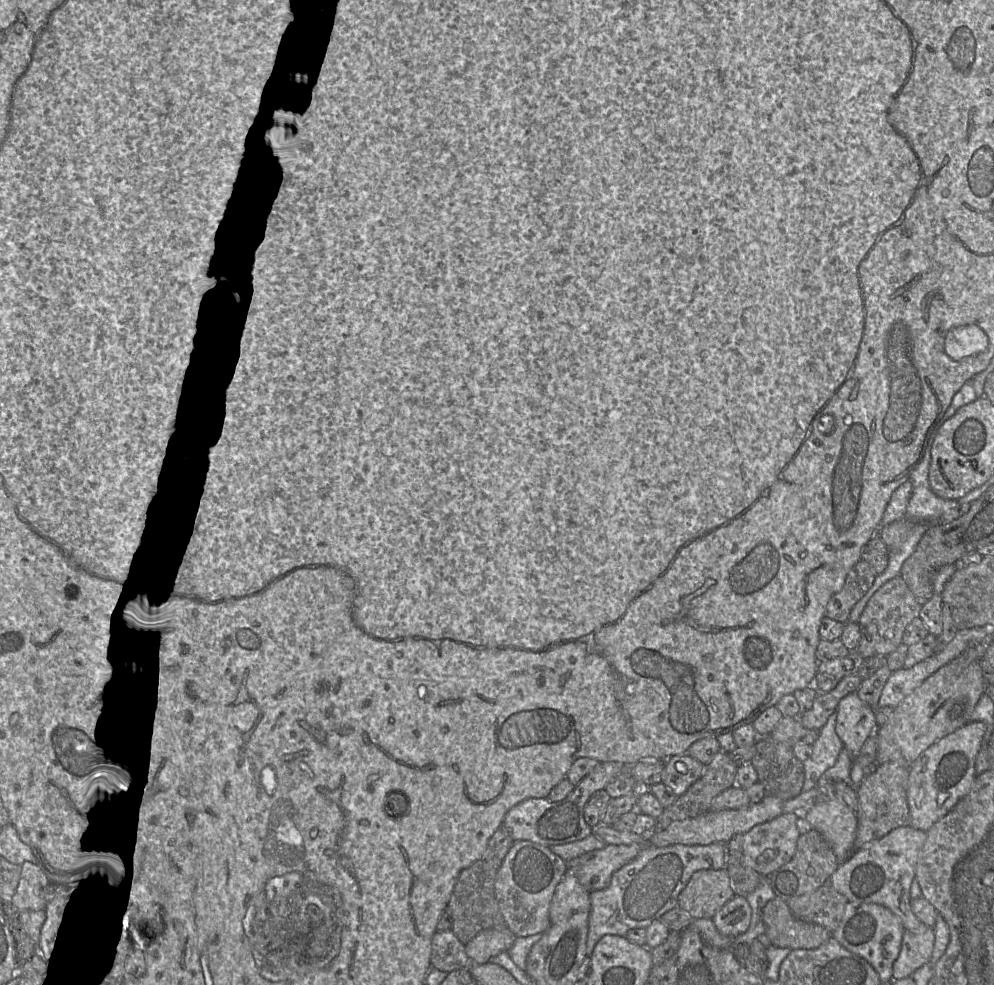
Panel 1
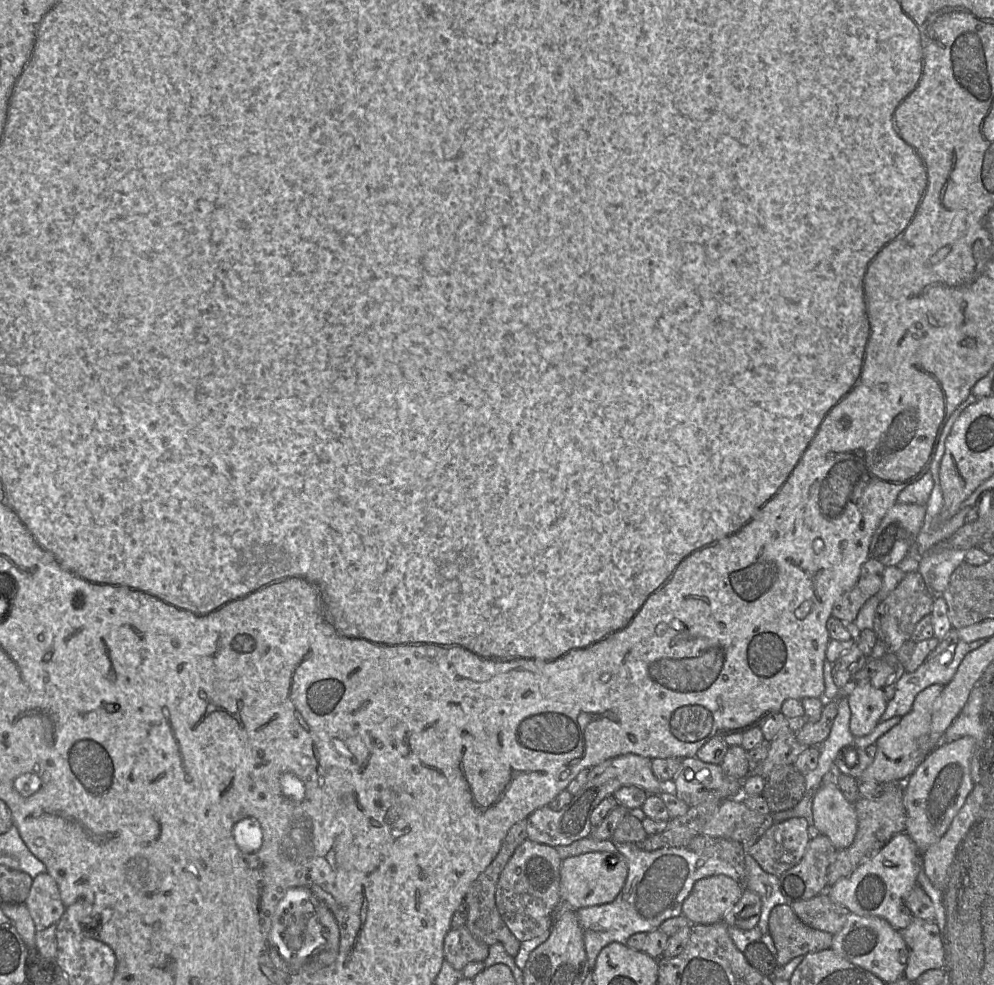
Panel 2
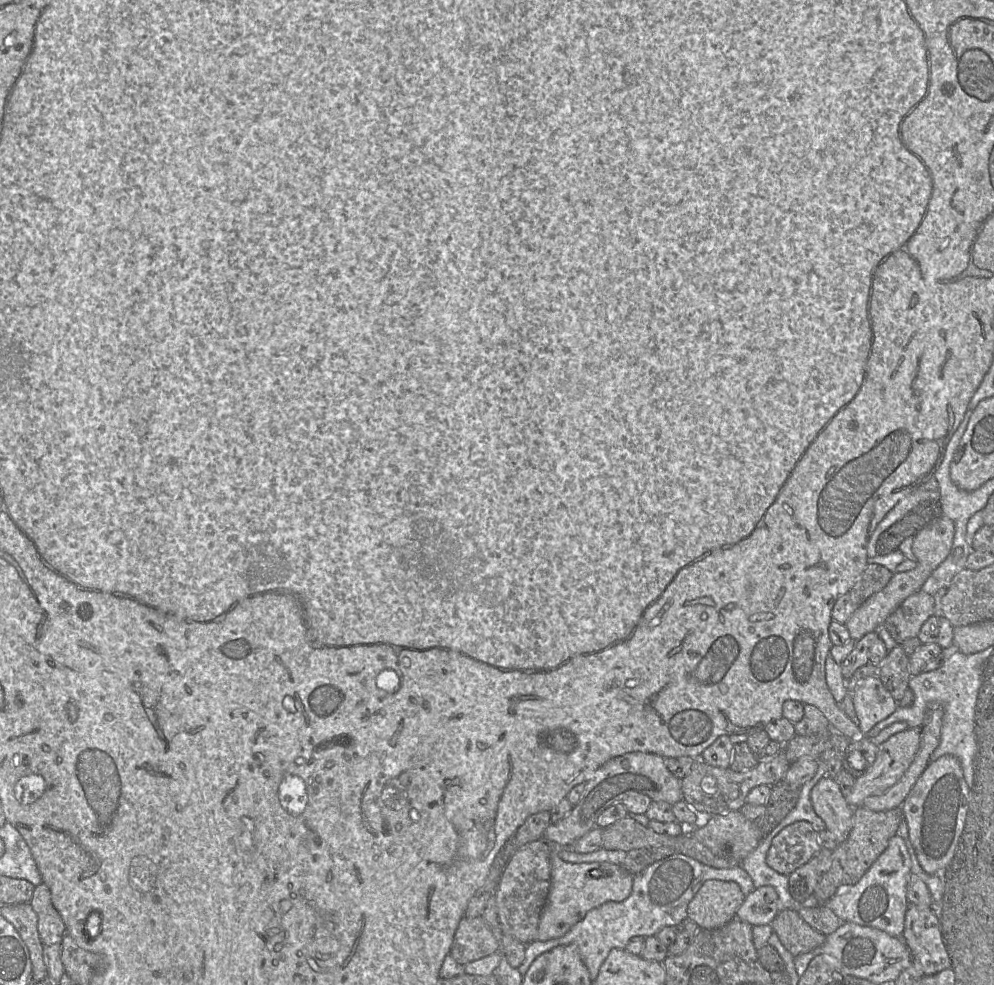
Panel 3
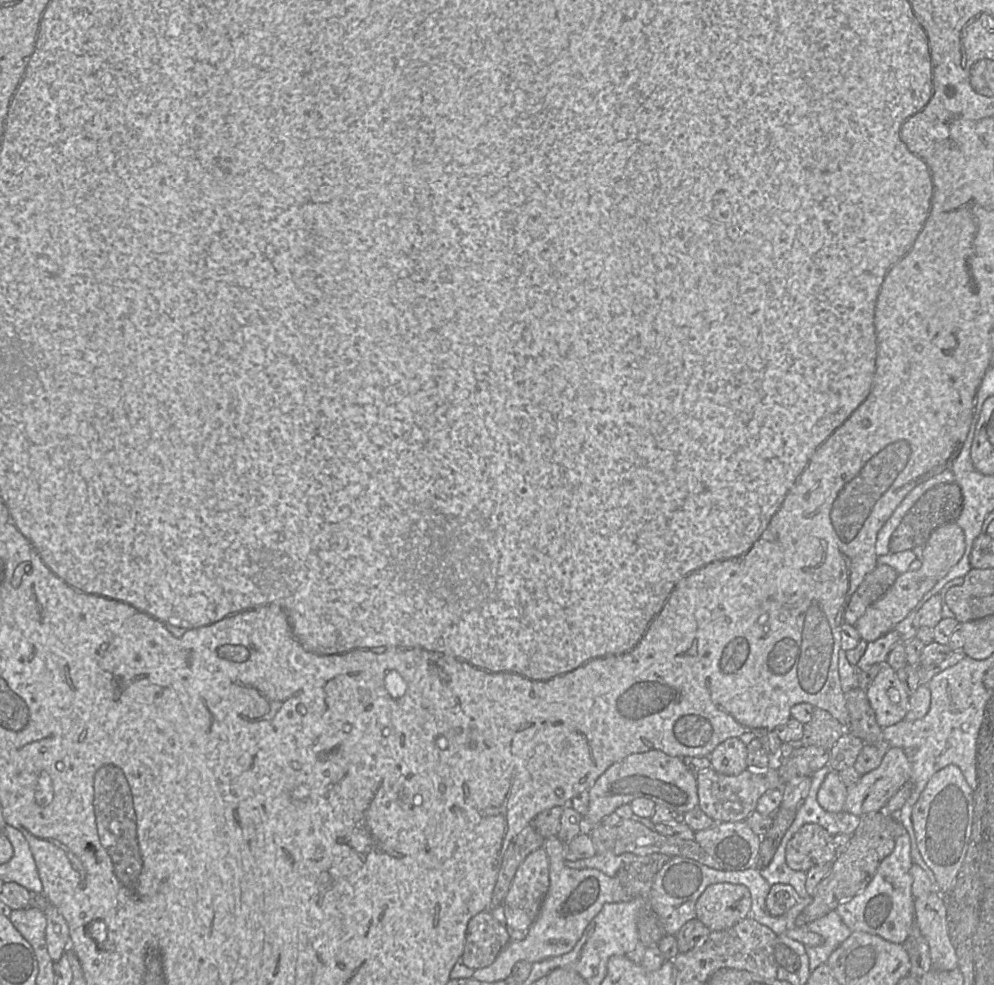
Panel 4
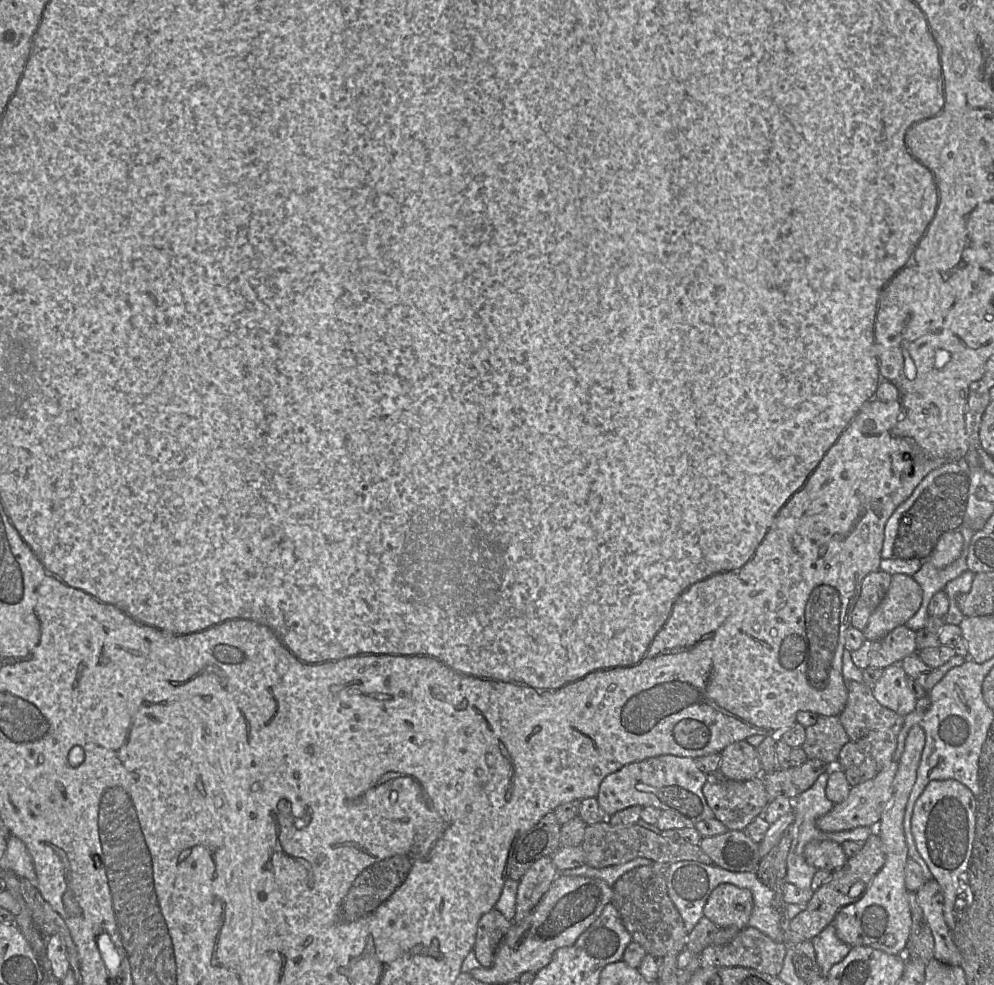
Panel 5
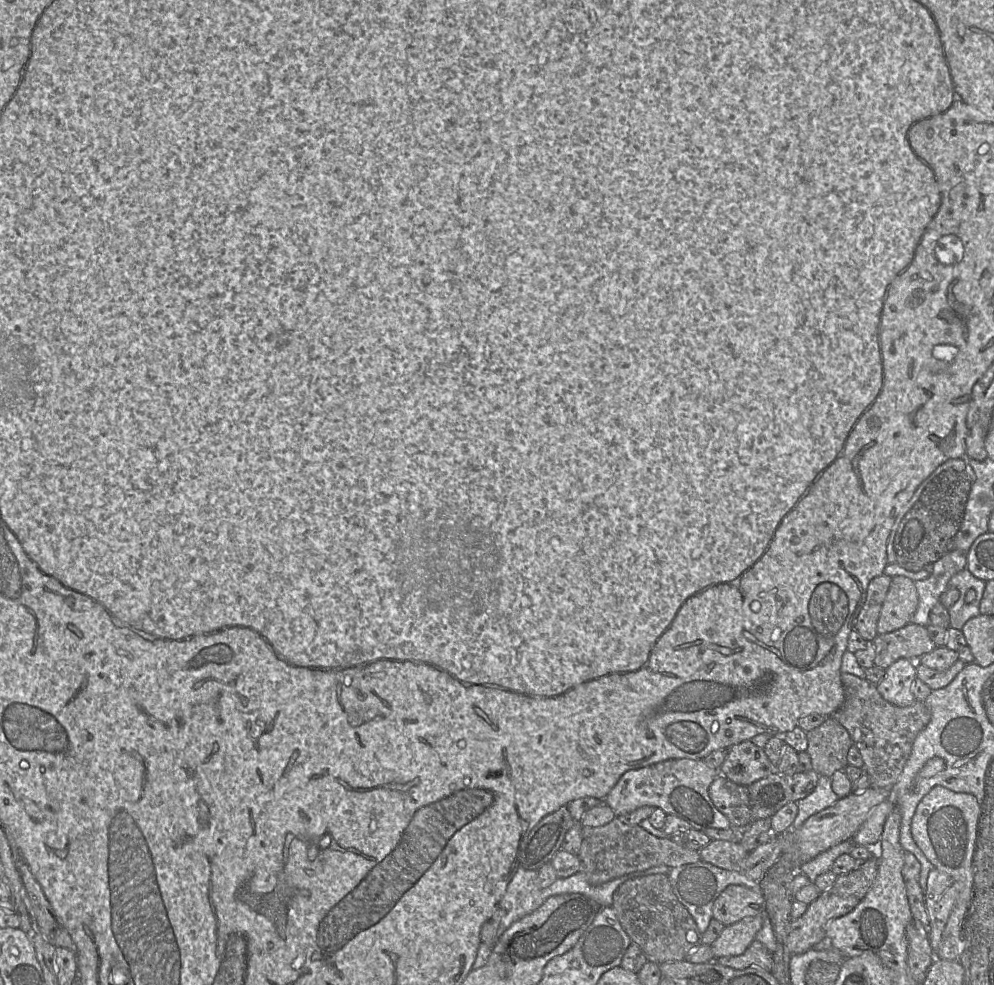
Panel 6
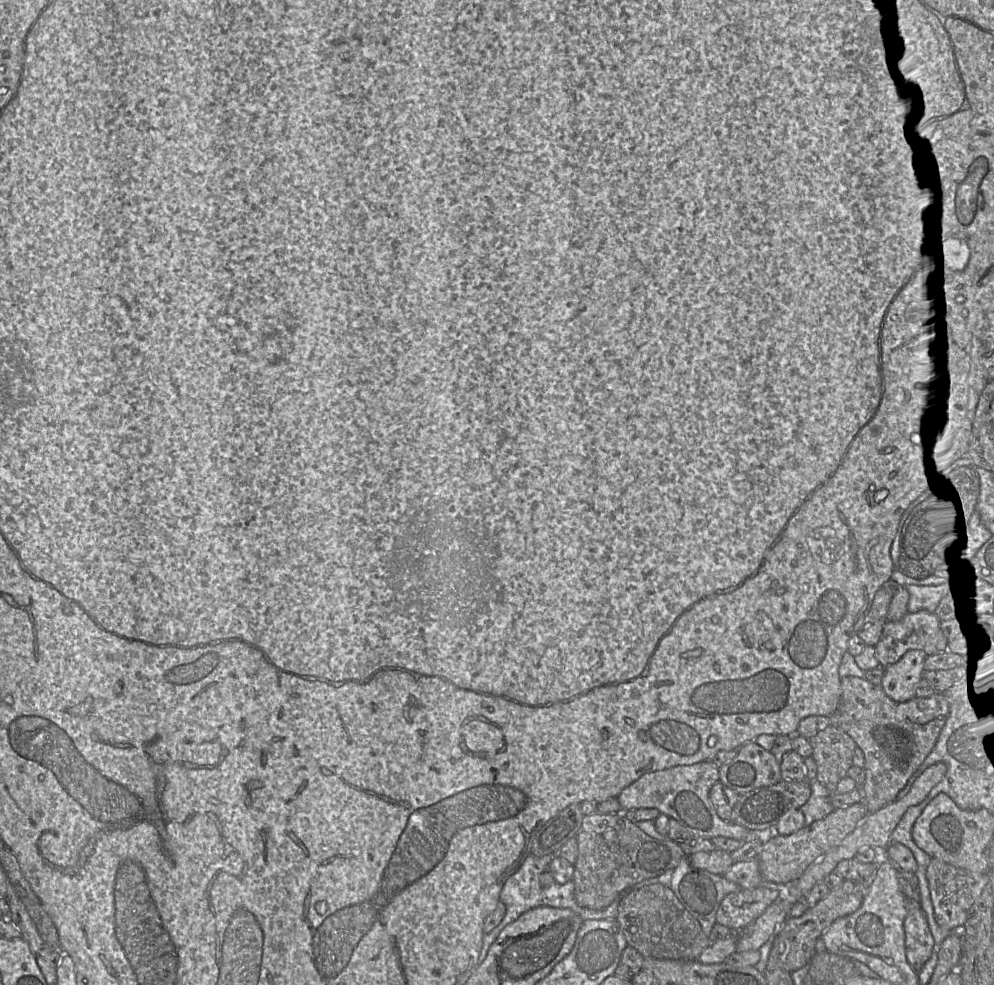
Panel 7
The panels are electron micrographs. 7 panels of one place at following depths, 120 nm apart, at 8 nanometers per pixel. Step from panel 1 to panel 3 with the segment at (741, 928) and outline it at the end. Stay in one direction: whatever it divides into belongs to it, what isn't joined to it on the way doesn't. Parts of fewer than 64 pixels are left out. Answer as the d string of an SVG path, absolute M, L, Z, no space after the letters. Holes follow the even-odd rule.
M772 886L755 888L738 908L735 918L752 926L770 924L778 910L778 895Z

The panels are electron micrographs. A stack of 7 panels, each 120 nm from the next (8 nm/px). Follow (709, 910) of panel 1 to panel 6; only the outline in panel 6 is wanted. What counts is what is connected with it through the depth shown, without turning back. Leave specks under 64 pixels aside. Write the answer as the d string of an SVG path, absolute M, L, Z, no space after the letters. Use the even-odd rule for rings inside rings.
M729 885L716 898L713 918L723 925L734 924L745 917L765 914L765 899L760 887Z

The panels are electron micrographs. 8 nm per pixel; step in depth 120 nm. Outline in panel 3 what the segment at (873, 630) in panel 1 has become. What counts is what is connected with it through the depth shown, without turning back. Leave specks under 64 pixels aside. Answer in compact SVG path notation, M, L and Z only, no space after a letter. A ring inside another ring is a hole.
M920 590L906 598L882 625L898 644L902 644L918 636L923 624L934 615L934 607L934 596Z

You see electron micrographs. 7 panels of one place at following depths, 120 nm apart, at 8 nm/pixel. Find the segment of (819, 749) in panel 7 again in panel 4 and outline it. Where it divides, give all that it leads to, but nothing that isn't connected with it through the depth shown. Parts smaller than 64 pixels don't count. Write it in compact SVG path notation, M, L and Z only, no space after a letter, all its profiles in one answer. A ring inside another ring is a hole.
M814 707L812 718L803 724L801 743L830 750L846 732L846 728L829 712Z

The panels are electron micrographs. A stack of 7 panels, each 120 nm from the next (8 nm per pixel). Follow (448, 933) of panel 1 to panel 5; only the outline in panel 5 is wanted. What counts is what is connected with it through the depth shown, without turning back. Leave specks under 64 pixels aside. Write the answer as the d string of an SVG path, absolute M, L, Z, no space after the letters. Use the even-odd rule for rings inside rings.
M495 908L483 914L479 919L472 951L482 967L492 966L495 951L512 925L513 922L506 919Z

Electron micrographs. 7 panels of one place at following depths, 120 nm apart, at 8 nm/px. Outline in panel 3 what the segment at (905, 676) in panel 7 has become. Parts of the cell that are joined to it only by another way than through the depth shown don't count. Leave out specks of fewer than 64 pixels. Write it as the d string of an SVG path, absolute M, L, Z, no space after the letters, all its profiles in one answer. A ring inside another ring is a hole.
M879 676L867 678L851 694L859 720L858 726L863 734L889 717L899 706Z

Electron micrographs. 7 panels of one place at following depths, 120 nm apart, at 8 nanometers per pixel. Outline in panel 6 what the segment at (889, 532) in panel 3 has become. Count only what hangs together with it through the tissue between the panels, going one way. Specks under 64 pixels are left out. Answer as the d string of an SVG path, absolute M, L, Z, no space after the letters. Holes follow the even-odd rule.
M965 458L950 459L938 466L899 512L887 542L887 562L894 563L895 551L896 563L916 572L952 550L952 539L963 520L974 480L975 474Z

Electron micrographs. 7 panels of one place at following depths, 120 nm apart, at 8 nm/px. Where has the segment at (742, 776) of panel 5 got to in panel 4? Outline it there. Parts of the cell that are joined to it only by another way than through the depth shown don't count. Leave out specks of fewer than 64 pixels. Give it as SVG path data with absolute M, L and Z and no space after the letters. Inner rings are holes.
M730 737L710 754L710 768L724 775L738 775L747 769L746 758L747 745L738 737Z

